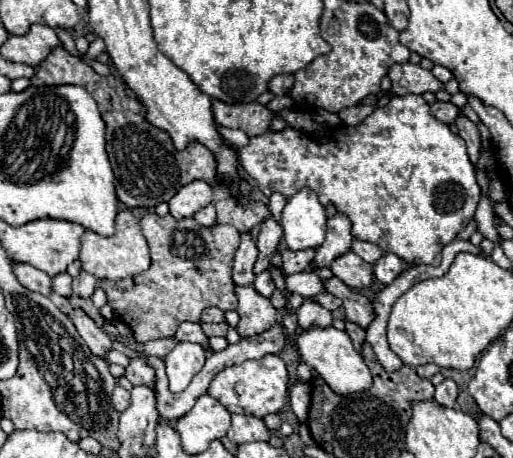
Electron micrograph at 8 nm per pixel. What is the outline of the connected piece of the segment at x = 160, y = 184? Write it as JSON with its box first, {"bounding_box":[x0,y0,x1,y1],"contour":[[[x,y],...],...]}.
{"bounding_box":[31,45,221,207],"contour":[[[63,45],[55,47],[37,67],[31,77],[31,85],[81,85],[85,87],[99,105],[101,117],[107,125],[107,153],[115,173],[117,199],[127,207],[155,207],[163,201],[169,201],[183,185],[203,179],[211,187],[221,187],[217,181],[217,161],[215,155],[201,145],[191,141],[183,151],[177,151],[171,137],[147,123],[147,109],[141,107],[139,99],[131,97],[123,79],[109,75],[103,77],[95,73],[83,59],[71,55]]]}

